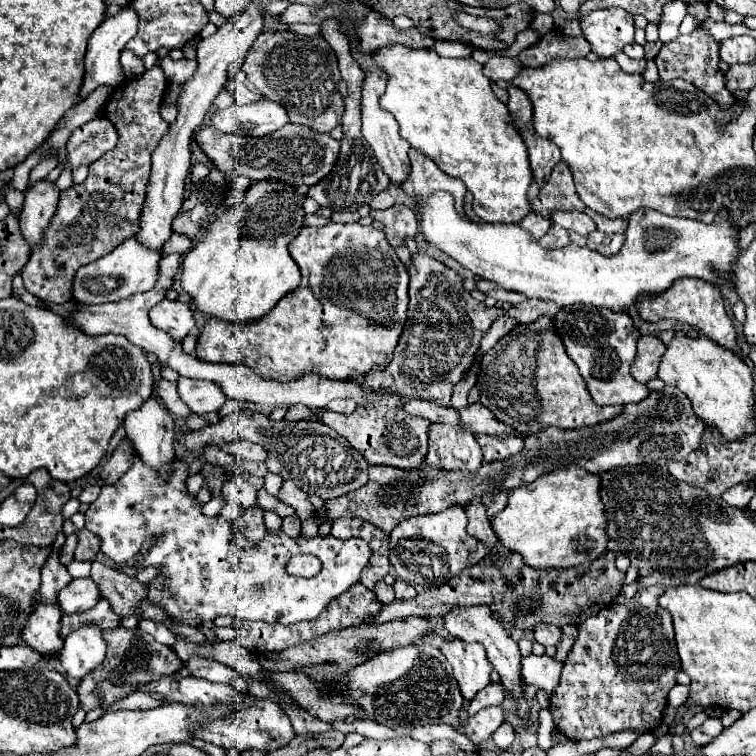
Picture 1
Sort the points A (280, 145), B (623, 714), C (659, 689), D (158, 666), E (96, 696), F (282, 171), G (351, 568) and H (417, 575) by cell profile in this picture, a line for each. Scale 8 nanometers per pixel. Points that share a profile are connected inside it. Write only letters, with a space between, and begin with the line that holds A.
A F
B C
D E
G
H

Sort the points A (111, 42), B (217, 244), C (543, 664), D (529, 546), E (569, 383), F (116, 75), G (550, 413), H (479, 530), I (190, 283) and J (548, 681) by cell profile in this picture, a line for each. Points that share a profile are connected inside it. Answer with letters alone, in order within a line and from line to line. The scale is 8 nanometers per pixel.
A F
B I
C J
D
E G
H

